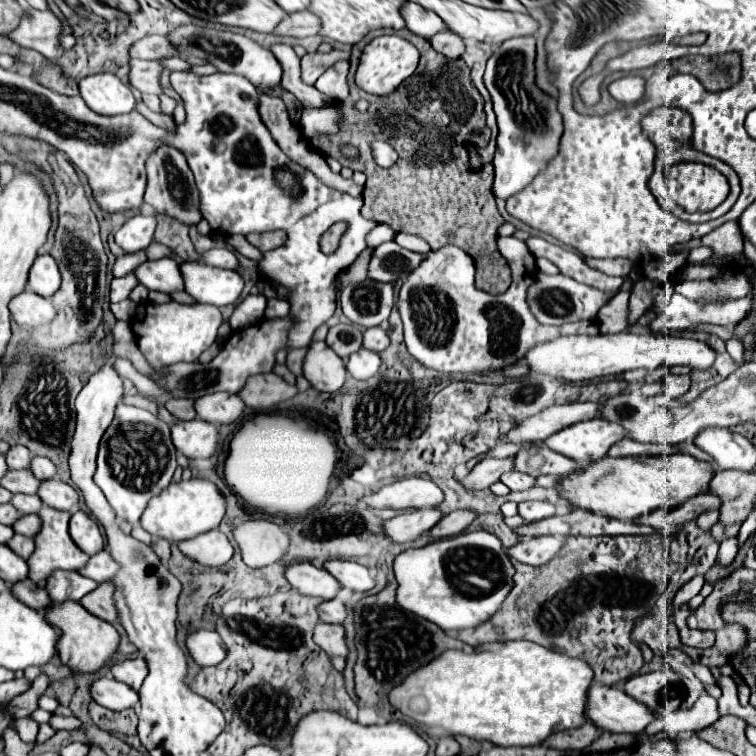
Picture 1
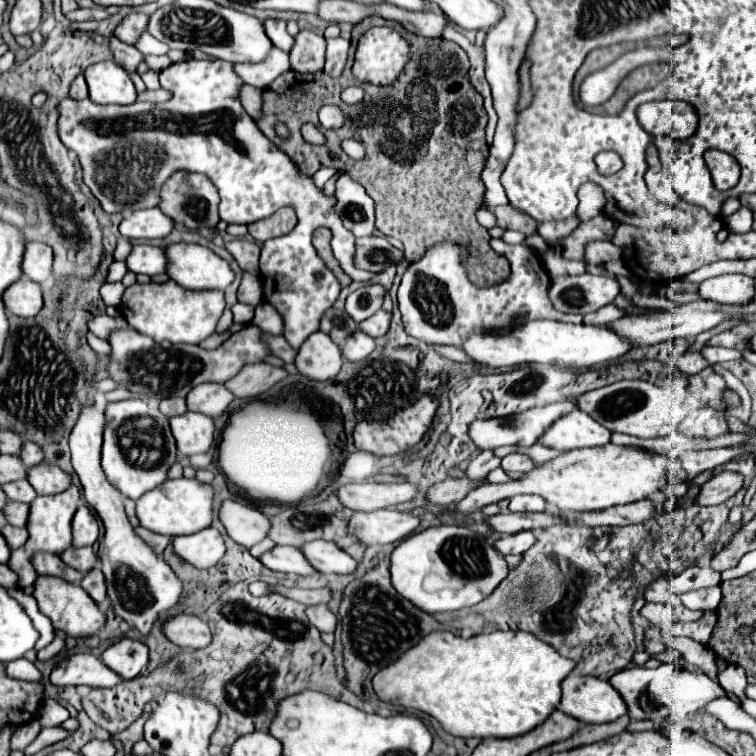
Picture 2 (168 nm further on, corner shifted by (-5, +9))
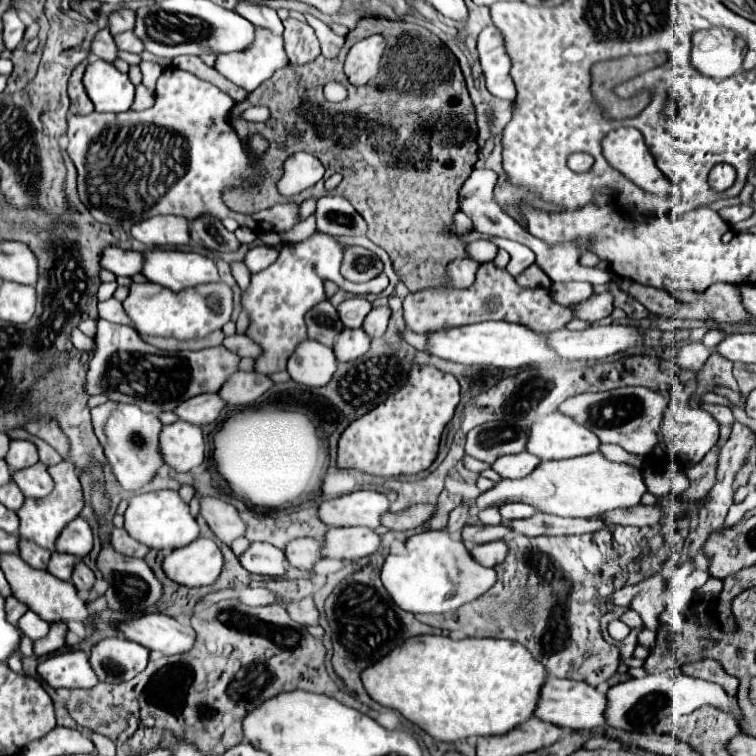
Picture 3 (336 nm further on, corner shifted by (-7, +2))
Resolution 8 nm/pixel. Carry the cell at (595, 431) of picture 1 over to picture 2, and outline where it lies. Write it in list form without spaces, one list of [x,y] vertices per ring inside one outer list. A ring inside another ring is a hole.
[[[573,409],[557,419],[557,423],[549,425],[541,435],[539,443],[557,449],[571,451],[579,447],[597,447],[605,445],[611,439],[611,431],[601,427],[593,417],[585,415],[581,409]]]

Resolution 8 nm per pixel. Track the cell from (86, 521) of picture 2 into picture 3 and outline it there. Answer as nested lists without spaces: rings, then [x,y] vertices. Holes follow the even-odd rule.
[[[77,516],[61,532],[61,536],[57,540],[57,552],[67,552],[67,554],[75,554],[75,556],[83,558],[91,552],[91,548],[93,548],[91,526],[81,516]]]

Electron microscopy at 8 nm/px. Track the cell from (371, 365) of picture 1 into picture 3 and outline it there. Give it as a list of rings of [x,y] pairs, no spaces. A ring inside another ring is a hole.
[[[345,328],[343,334],[339,334],[339,338],[333,346],[333,352],[339,362],[351,362],[351,360],[367,354],[369,342],[371,342],[369,336],[361,328],[357,328],[357,330]]]

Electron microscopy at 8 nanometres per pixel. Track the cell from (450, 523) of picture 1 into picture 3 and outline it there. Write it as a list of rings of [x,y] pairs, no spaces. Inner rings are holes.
[[[601,452],[577,456],[569,460],[541,462],[529,476],[521,480],[501,480],[491,490],[483,492],[475,506],[479,510],[501,506],[505,502],[527,502],[545,514],[569,516],[569,518],[595,518],[609,510],[637,506],[647,492],[643,472],[635,466],[611,462]]]

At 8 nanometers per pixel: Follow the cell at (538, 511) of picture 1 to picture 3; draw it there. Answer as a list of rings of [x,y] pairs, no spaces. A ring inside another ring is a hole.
[[[509,502],[499,508],[503,520],[519,520],[519,518],[531,518],[531,514],[537,514],[533,506],[527,506],[523,502]]]

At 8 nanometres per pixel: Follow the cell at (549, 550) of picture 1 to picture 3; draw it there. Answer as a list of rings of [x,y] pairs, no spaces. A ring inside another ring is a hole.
[[[503,540],[487,542],[487,544],[481,544],[481,546],[475,546],[471,550],[471,556],[483,566],[497,566],[507,556],[507,544]]]

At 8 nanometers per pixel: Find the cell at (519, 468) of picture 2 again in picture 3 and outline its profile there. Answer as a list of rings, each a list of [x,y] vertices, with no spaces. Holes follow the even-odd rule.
[[[523,452],[523,454],[513,454],[513,456],[501,456],[501,458],[497,458],[497,460],[493,462],[491,468],[493,468],[501,478],[523,478],[523,476],[531,474],[531,472],[537,468],[539,462],[541,462],[541,460],[535,458],[533,454]]]

